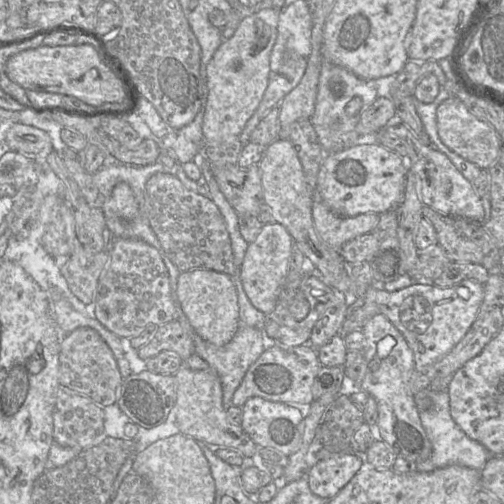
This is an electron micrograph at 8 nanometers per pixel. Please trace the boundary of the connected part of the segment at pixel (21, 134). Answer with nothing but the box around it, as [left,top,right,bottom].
[5,122,53,158]

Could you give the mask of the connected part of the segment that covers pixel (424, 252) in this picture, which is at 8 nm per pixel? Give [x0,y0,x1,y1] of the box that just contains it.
[407,245,451,284]

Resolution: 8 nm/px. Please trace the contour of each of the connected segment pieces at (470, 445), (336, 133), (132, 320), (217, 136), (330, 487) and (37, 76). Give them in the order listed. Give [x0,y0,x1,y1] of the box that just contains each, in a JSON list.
[[417,390,491,472],[310,60,378,153],[93,237,174,338],[203,8,281,144],[307,452,364,500],[6,44,126,107]]

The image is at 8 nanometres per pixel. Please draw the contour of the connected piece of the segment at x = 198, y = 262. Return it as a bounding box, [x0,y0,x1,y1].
[144,173,238,274]

